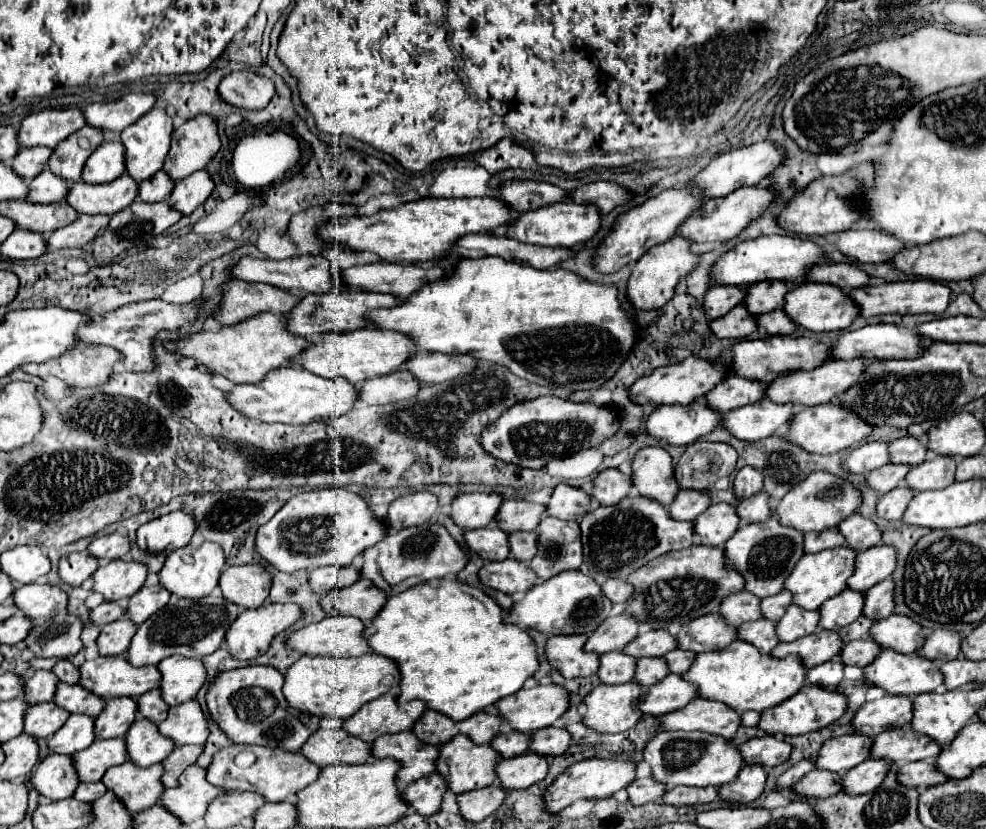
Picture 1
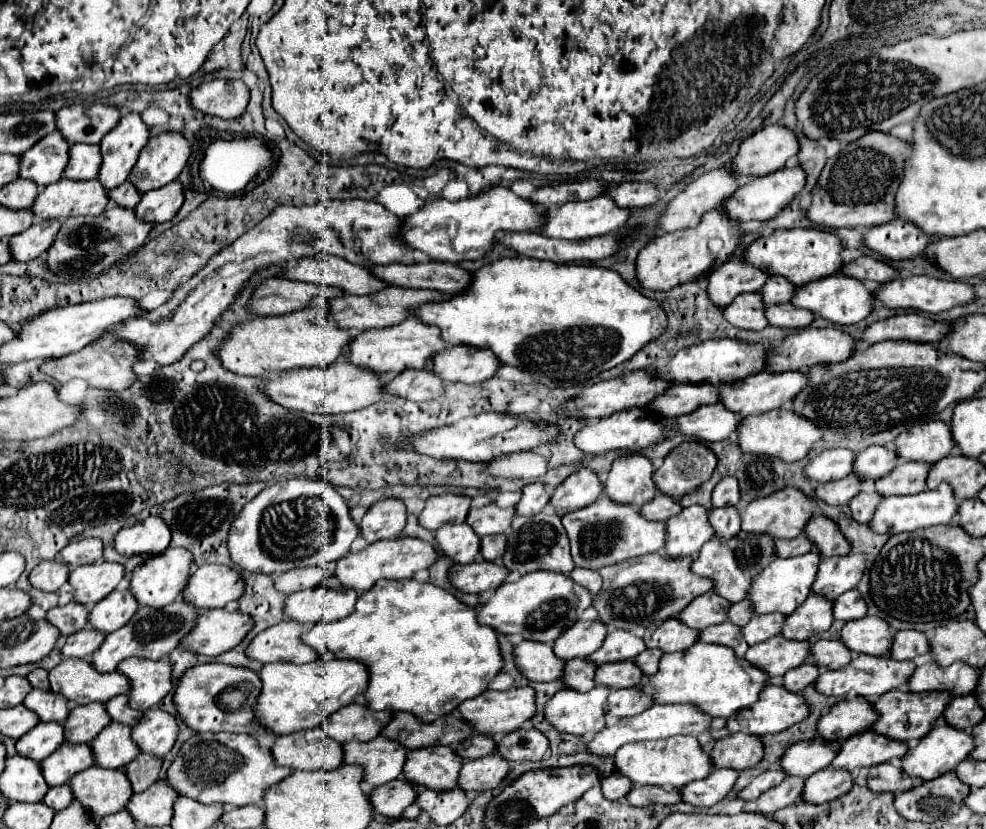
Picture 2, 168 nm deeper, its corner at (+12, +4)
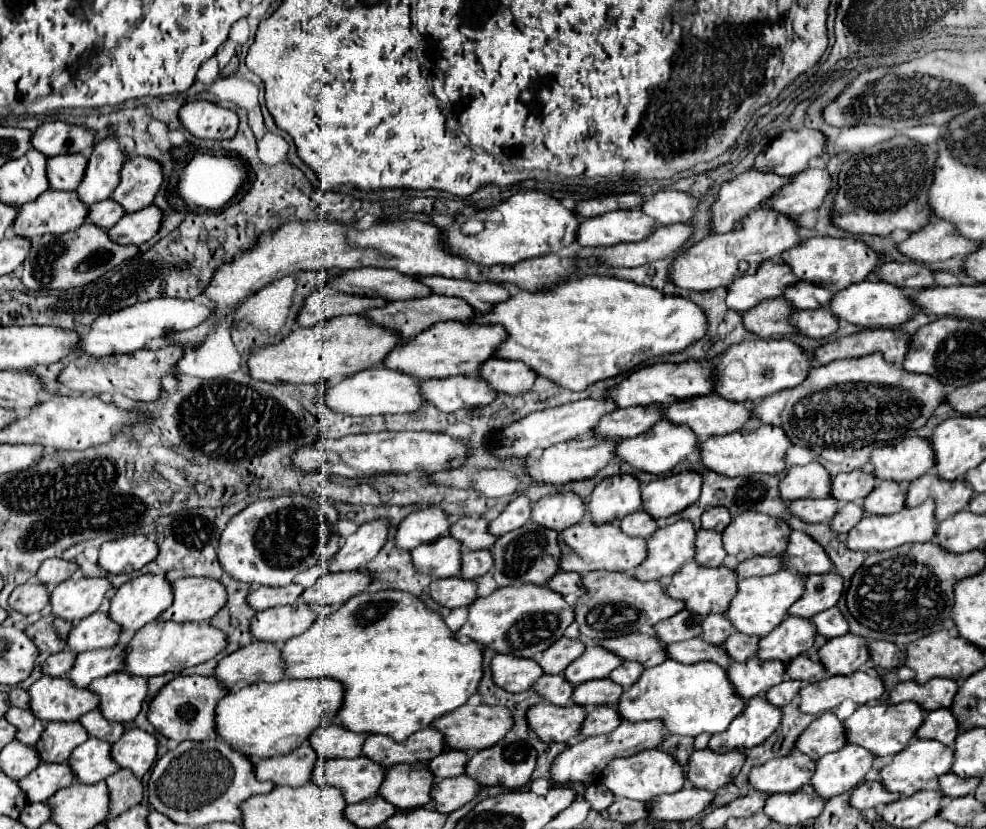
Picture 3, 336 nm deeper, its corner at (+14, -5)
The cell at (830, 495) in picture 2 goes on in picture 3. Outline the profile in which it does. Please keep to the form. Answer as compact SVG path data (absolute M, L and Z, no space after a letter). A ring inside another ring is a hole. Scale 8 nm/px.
M831 496L827 498L817 498L817 500L809 500L809 498L801 498L791 502L789 512L797 518L801 518L803 522L811 522L811 524L827 524L833 514L837 512L839 502Z

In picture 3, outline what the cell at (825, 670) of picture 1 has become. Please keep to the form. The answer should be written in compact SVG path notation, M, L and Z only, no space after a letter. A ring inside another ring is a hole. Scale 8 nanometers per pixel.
M783 680L781 684L777 684L777 686L773 686L771 690L767 690L765 698L767 698L773 706L781 708L781 706L789 704L789 702L799 694L799 688L801 688L801 682L799 682L799 680Z

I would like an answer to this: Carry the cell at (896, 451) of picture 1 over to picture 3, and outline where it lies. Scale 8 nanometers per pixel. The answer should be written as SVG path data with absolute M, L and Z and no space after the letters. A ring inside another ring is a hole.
M861 470L837 474L831 478L831 496L841 502L861 504L867 498L867 494L875 488L875 480L877 478L873 478L873 474L865 474Z

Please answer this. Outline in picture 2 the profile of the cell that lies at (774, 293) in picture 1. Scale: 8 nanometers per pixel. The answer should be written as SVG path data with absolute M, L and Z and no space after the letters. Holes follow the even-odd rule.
M771 275L767 279L767 285L763 285L759 293L765 305L779 305L779 303L787 303L793 297L793 291L795 291L795 285L789 283L785 277Z

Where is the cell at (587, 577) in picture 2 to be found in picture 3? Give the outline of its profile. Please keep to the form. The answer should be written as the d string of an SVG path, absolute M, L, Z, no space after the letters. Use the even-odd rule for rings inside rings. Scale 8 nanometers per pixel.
M557 572L553 578L549 578L549 582L545 586L551 586L551 590L557 590L561 596L585 594L581 574L577 574L577 572Z

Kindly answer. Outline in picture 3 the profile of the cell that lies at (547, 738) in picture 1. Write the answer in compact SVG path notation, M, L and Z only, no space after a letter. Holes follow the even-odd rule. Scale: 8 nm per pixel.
M501 740L491 748L473 752L465 764L465 774L469 778L475 778L481 786L503 786L509 790L517 790L531 780L531 774L535 770L535 760L537 760L537 752L525 740L515 740L515 742Z

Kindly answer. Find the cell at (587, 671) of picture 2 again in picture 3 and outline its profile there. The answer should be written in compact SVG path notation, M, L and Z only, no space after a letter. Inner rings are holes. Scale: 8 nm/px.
M543 674L533 684L533 690L555 706L567 706L573 694L573 686L563 678L563 674Z

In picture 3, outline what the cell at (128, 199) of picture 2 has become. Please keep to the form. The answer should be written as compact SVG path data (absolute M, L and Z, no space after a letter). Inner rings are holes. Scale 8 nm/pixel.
M109 198L109 200L103 200L103 202L97 202L97 204L89 206L87 222L93 222L95 226L101 226L103 230L109 230L111 226L115 226L119 222L119 218L123 214L125 214L123 208Z

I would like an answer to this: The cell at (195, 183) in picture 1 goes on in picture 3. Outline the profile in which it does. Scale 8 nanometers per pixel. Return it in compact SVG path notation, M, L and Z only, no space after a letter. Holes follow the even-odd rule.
M147 206L145 210L125 214L117 226L109 228L107 234L117 244L133 244L141 246L151 240L161 226L161 210L157 206Z

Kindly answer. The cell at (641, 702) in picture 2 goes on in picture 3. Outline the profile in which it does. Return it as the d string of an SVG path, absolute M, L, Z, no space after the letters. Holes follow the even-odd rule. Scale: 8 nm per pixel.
M595 706L587 710L585 722L581 724L581 734L583 736L597 736L597 734L609 734L615 730L623 718L617 714L615 708L609 706Z

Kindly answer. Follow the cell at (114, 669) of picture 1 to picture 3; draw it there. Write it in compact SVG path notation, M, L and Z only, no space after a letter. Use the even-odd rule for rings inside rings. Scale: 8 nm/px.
M41 676L29 688L29 710L43 722L75 722L81 714L97 708L97 698L85 690L73 686L67 678Z

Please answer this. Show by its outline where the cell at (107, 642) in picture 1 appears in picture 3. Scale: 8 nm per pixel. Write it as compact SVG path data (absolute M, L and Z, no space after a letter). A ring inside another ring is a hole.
M69 650L51 654L51 656L41 664L41 672L43 672L45 676L61 678L61 676L65 676L65 674L71 670L73 660L75 660L75 654L69 654Z

